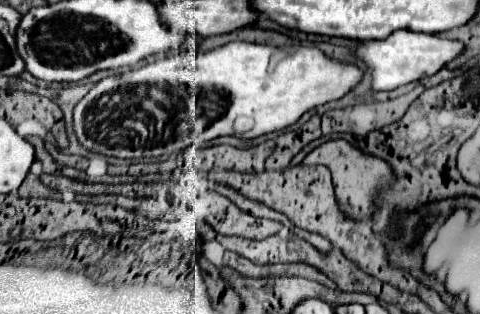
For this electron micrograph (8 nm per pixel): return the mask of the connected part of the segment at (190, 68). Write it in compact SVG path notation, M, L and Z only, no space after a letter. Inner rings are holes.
M230 42L210 52L186 50L176 56L168 56L140 70L128 70L120 76L108 76L100 80L74 108L74 132L82 146L92 152L116 158L156 158L168 156L192 144L192 108L190 100L200 110L202 124L206 126L206 140L218 136L240 136L254 138L266 132L282 130L292 126L304 112L322 106L332 100L344 98L356 84L360 84L364 72L354 66L334 58L328 58L316 46L262 46L250 42ZM122 88L134 88L136 94L116 94Z

